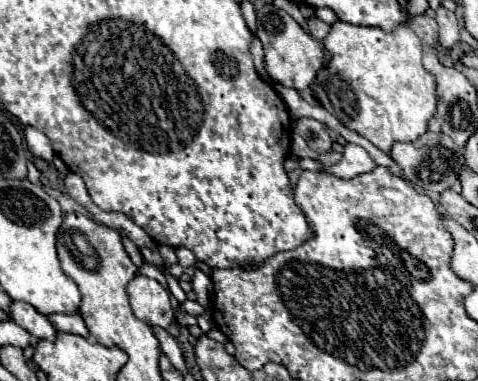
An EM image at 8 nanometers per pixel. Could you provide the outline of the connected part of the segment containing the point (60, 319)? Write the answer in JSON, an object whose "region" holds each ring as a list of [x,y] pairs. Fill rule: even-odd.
{"region":[[[51,314],[49,320],[59,332],[71,332],[71,334],[89,338],[89,330],[79,314]]]}

